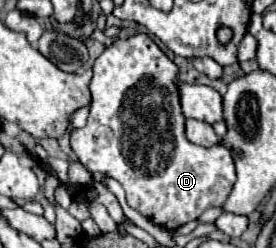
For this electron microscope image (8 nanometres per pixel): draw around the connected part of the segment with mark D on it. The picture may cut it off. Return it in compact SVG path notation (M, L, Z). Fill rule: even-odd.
M147 34L115 38L93 64L87 124L71 130L71 148L79 162L89 172L103 172L115 178L127 194L127 204L165 230L175 230L197 220L205 208L223 206L235 182L235 164L225 146L203 148L185 138L185 116L181 112L177 76L179 68L175 62Z

